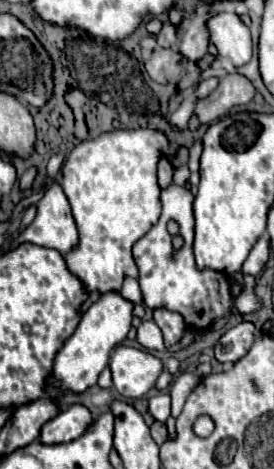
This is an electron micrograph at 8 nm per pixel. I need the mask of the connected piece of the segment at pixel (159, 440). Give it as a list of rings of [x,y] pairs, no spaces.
[[[155,421],[155,423],[151,425],[151,437],[155,439],[157,445],[163,445],[163,443],[167,441],[167,427],[165,427],[165,423]]]

